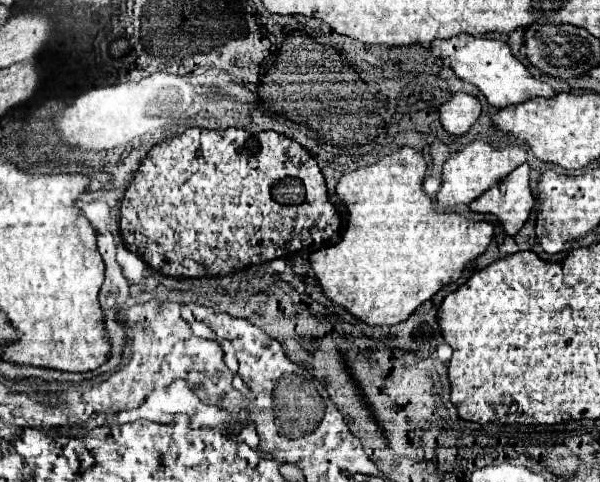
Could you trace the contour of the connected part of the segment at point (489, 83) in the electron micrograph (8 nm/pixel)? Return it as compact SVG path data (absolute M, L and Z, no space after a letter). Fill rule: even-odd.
M460 34L460 36L448 38L448 40L434 40L428 46L428 52L434 58L448 60L454 74L460 80L474 84L486 96L486 100L496 108L506 108L510 104L526 102L534 96L546 96L546 98L556 96L554 90L546 82L530 76L526 66L512 56L508 44L504 44L502 40L474 38L474 36L468 36L468 34Z

